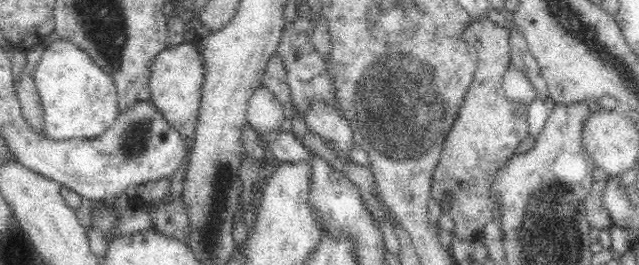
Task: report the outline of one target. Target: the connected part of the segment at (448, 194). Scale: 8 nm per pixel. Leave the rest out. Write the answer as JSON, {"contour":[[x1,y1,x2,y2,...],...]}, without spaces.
{"contour":[[488,16,472,21,461,34,476,50,476,67,471,84,465,91,463,102,446,136,430,188,435,200,447,200,445,207,454,222,454,235,461,241,472,241,475,237,481,237,485,225,499,218,498,206,496,202,492,202,490,196,491,185,499,167,518,154,517,146,528,136,528,105,509,100,502,87,504,74,510,65,509,35,510,32,505,27,494,23]]}

